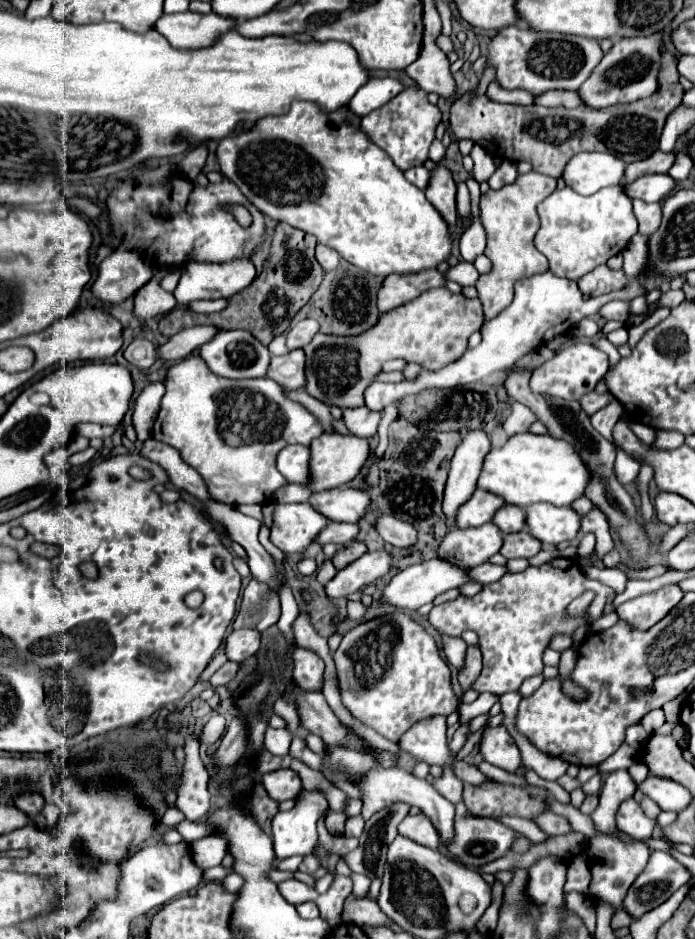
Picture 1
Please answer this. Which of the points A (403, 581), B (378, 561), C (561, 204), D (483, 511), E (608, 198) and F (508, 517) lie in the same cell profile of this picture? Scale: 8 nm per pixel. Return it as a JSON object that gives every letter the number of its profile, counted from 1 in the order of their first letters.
{"A":1,"B":2,"C":3,"D":4,"E":3,"F":5}

